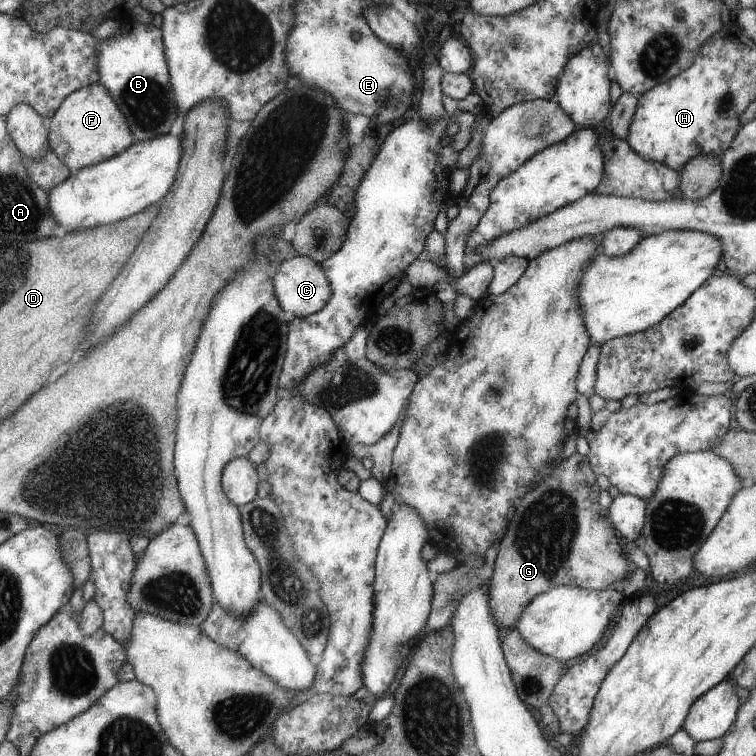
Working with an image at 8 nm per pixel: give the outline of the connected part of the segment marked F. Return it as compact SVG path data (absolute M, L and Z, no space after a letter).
M94 83L69 94L57 112L47 120L47 126L52 151L72 174L117 157L136 142L128 119L102 83Z

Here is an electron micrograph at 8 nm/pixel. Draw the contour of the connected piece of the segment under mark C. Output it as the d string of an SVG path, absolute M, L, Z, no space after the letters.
M304 255L284 260L280 265L280 272L273 277L272 281L282 310L292 313L296 318L320 313L333 298L333 290L325 270L320 268L320 263L316 264L314 259Z

